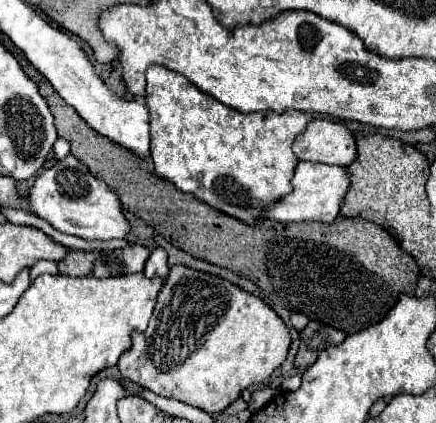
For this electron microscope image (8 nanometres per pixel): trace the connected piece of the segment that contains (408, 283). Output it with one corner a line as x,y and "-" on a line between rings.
17,52
17,56
21,58
25,74
39,84
39,92
49,100
57,134
69,140
71,154
77,156
95,178
103,180
119,194
123,208
153,226
153,230
175,248
251,280
259,288
255,290
255,296
263,298
267,306
279,304
287,308
289,314
301,312
307,318
321,320
345,334
351,334
381,322
397,304
399,294
415,294
419,268
413,256
403,252
401,246
375,222
343,216
335,218
331,224
279,224
267,220
253,226
249,234
249,224
225,216
205,202
201,204
191,194
185,194
171,182
155,176
151,158
137,158
131,150
111,142
109,138
93,136
93,130
59,98
59,94
53,92
53,86
43,78
43,74
39,74
21,52

